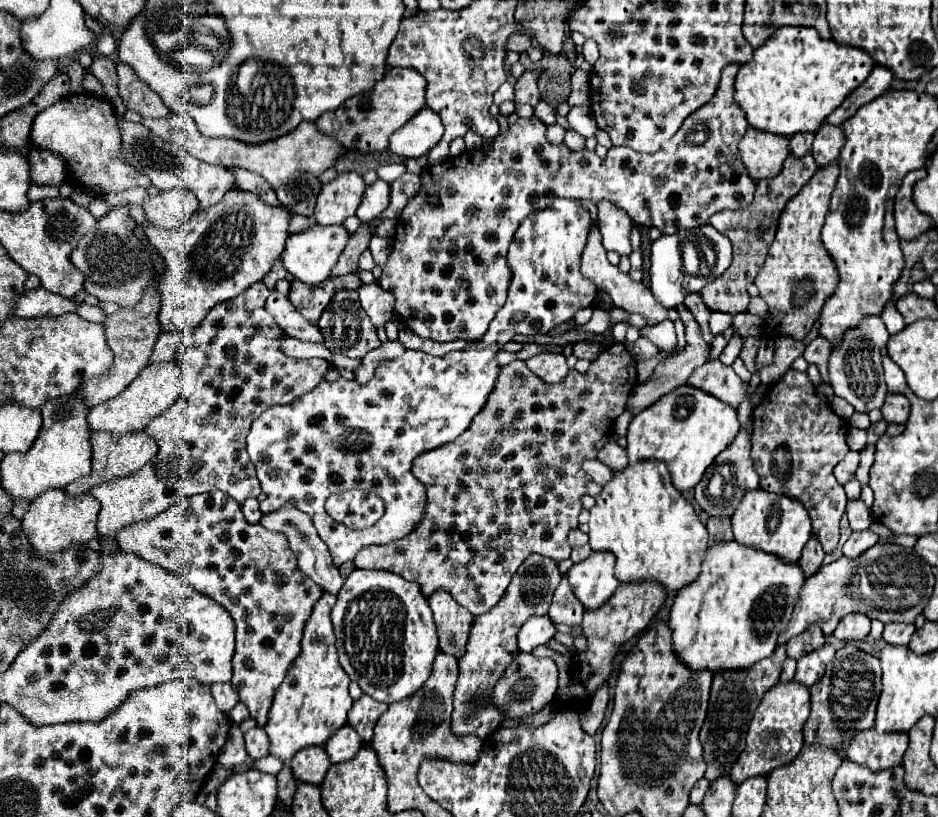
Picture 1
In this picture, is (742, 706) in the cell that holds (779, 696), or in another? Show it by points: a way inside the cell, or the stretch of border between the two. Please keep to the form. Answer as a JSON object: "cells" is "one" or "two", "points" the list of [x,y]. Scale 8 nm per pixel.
{"cells":"two","points":[[728,775],[733,764],[737,762],[739,755],[745,749],[749,725],[755,715],[757,706],[760,706],[765,694],[770,692],[778,683]]}

